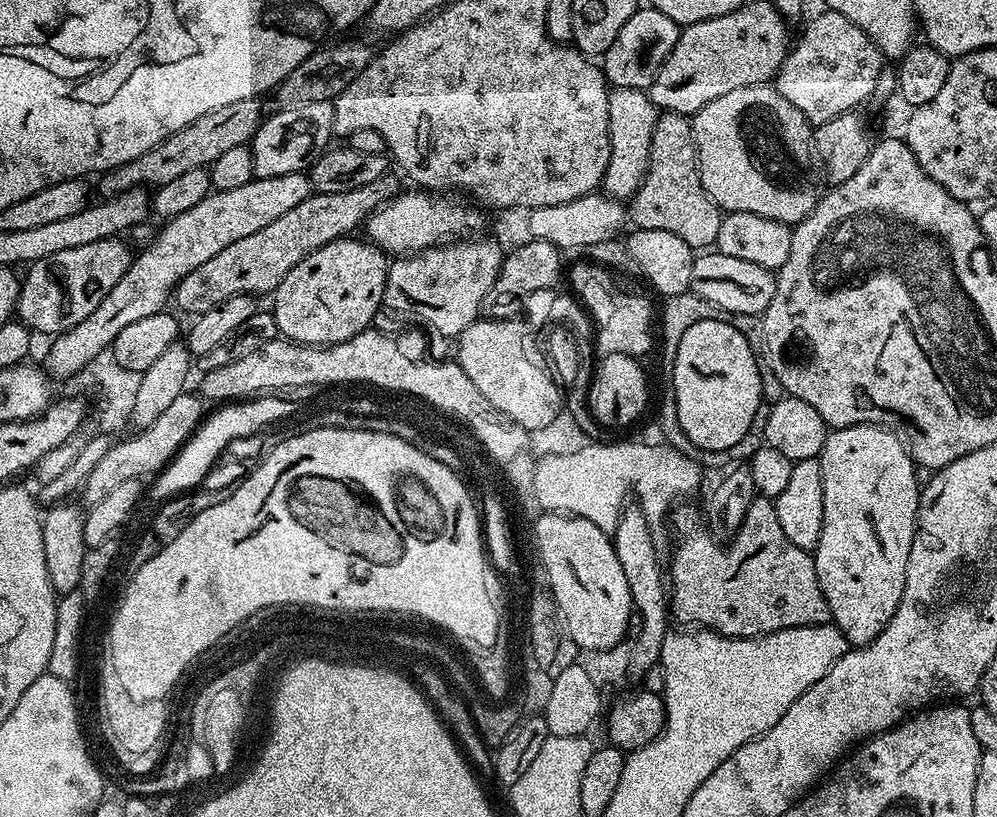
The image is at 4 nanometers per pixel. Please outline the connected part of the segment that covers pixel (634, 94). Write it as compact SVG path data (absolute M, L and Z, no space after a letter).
M622 87L611 89L607 100L607 121L610 122L610 163L604 175L603 191L617 200L631 199L640 188L649 166L650 142L659 116L659 109L645 89Z

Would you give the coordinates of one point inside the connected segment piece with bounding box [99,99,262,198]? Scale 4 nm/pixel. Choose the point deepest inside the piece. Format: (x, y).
(199, 143)

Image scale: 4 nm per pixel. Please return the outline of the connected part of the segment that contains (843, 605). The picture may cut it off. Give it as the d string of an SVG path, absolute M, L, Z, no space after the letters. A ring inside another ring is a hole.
M855 424L849 428L829 431L824 449L820 451L818 459L822 470L822 482L824 483L822 486L822 494L824 495L822 534L818 538L818 546L814 549L818 586L822 586L822 594L830 606L831 623L835 624L838 630L842 630L842 634L847 638L849 645L869 644L874 642L874 638L878 638L878 634L882 634L882 630L886 630L890 618L894 618L894 614L898 610L898 602L902 598L906 586L906 562L910 558L910 546L914 542L914 534L916 533L916 515L918 514L918 502L922 487L915 481L917 465L899 435L879 424Z

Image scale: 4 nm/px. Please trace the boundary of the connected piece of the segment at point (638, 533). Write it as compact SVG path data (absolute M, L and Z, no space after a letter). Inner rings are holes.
M632 502L621 508L620 517L616 523L615 532L611 533L612 545L618 554L618 563L622 565L622 570L626 573L626 582L630 586L630 598L632 607L640 613L640 625L642 631L638 635L631 637L629 648L629 670L628 676L642 678L650 666L660 663L662 654L662 642L666 642L670 631L670 596L666 591L666 576L660 573L660 558L656 554L656 544L652 541L653 525L646 518L646 514L641 510L640 505Z

